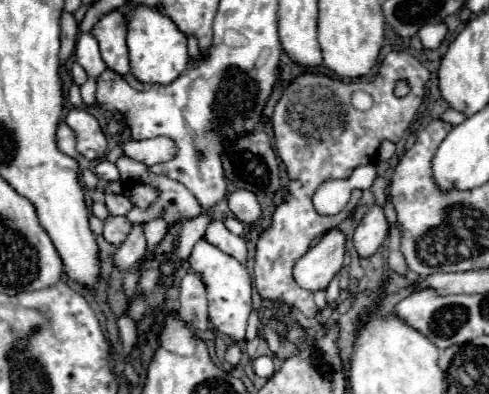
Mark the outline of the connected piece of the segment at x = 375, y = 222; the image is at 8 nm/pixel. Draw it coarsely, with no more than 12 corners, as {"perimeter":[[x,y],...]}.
{"perimeter":[[372,204],[352,242],[362,258],[382,246],[388,234],[382,206]]}

